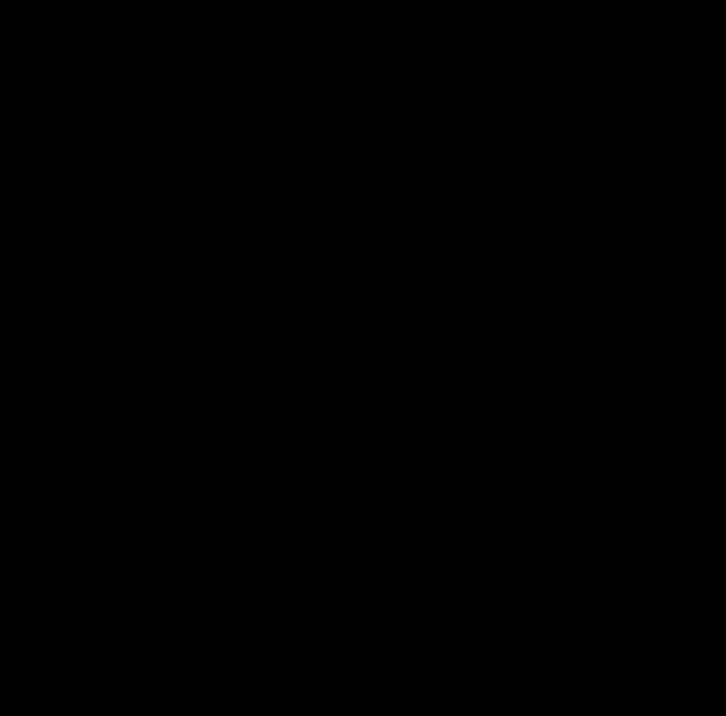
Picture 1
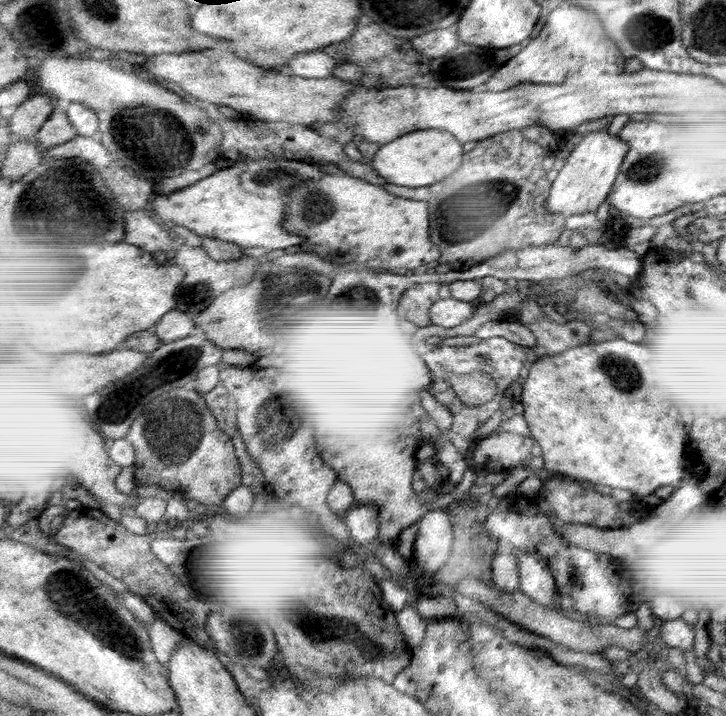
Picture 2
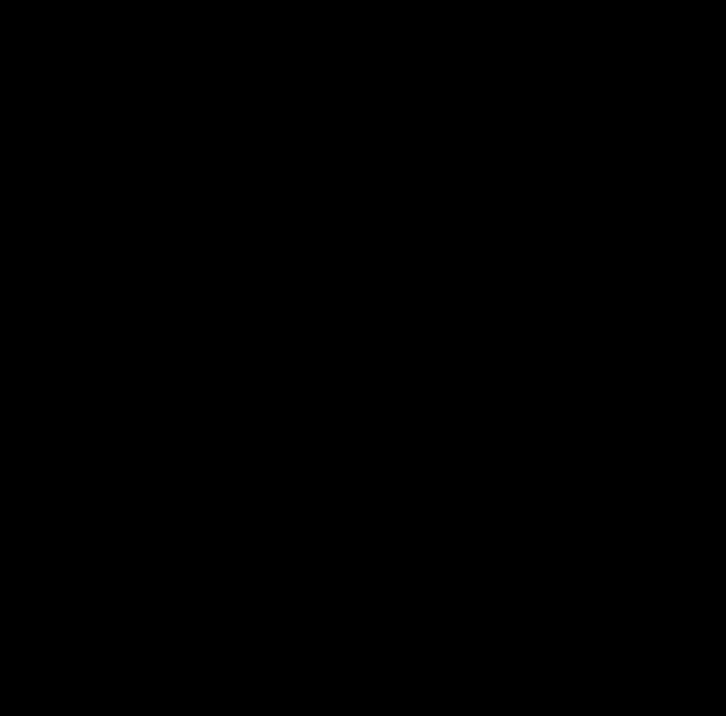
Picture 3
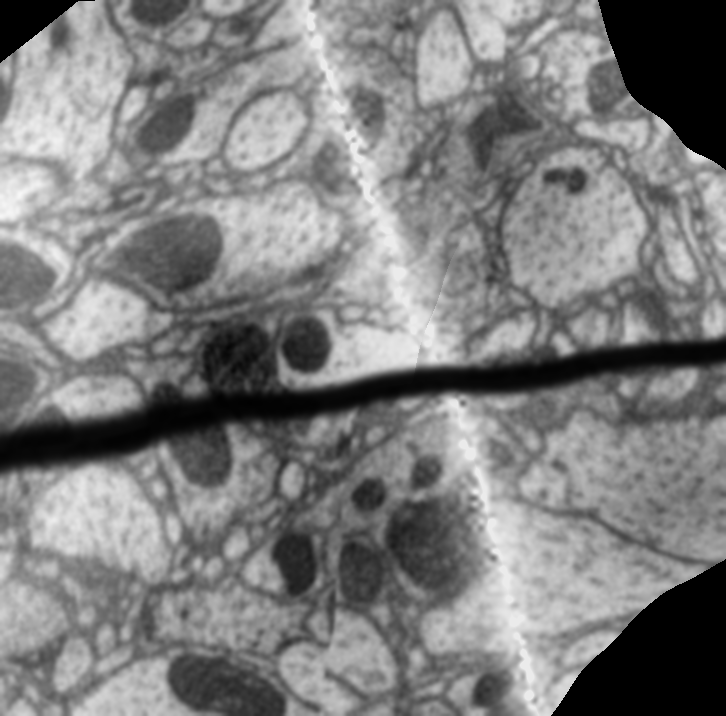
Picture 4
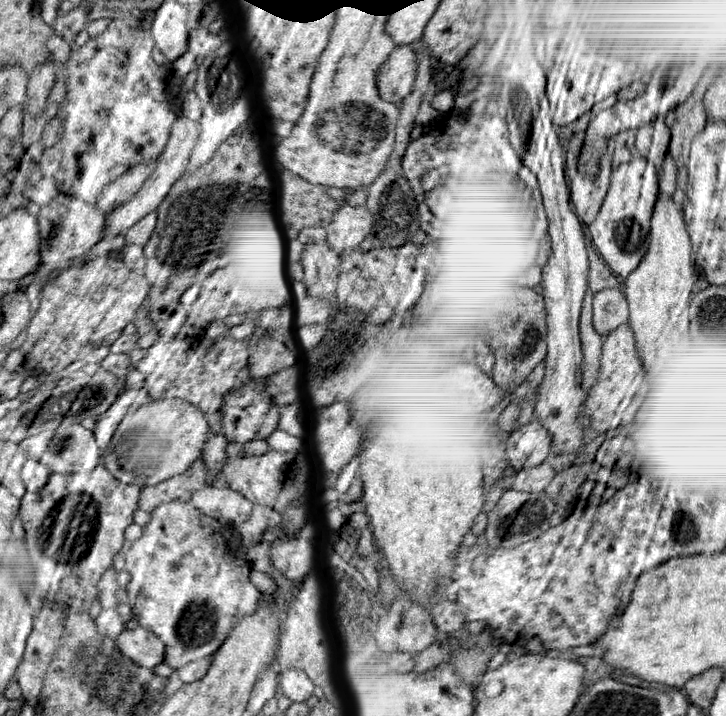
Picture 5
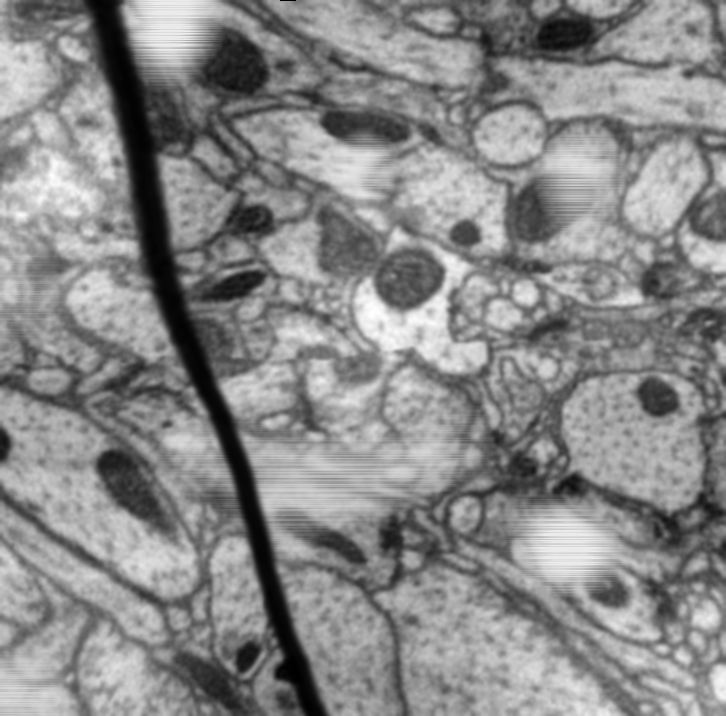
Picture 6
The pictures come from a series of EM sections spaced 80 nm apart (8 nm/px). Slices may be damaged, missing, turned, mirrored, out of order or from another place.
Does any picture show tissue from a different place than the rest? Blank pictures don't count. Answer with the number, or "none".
5

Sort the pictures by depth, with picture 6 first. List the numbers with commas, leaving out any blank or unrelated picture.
6, 2, 4

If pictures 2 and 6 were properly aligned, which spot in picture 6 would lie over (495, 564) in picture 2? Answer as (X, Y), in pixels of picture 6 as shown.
(516, 547)

